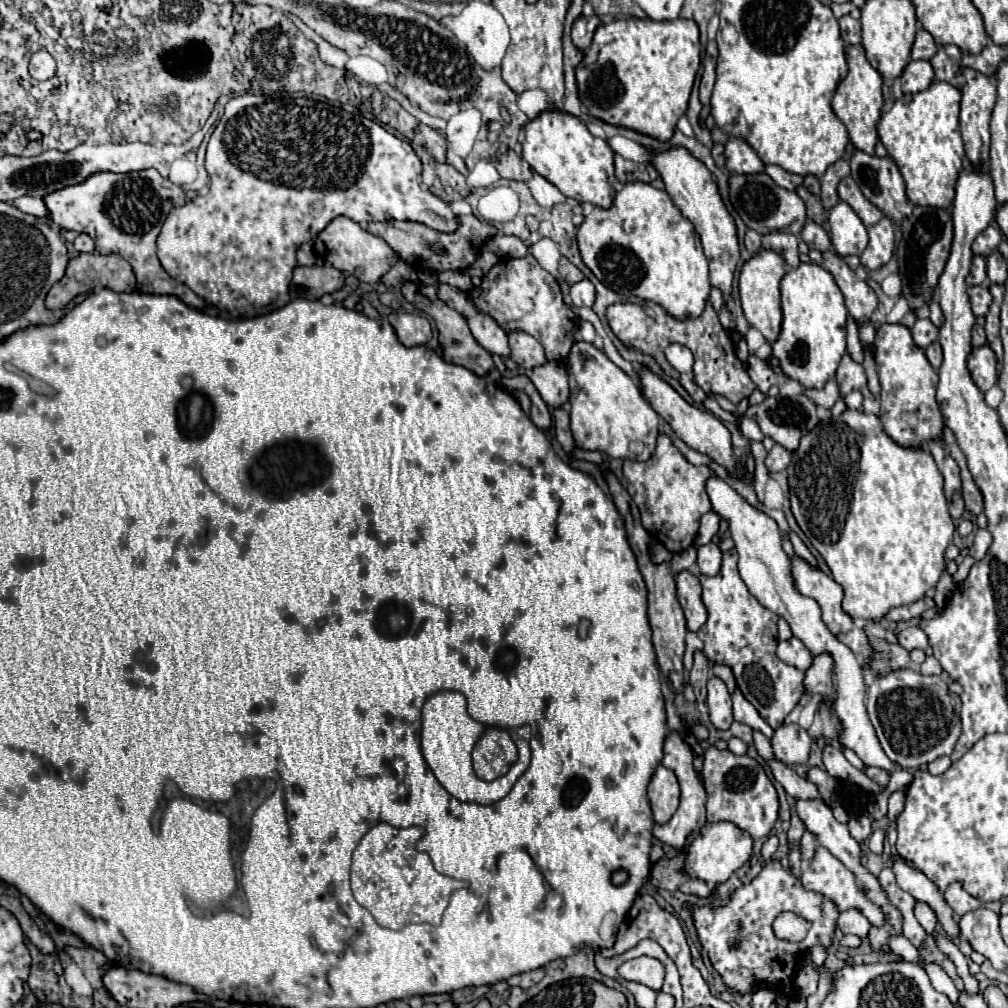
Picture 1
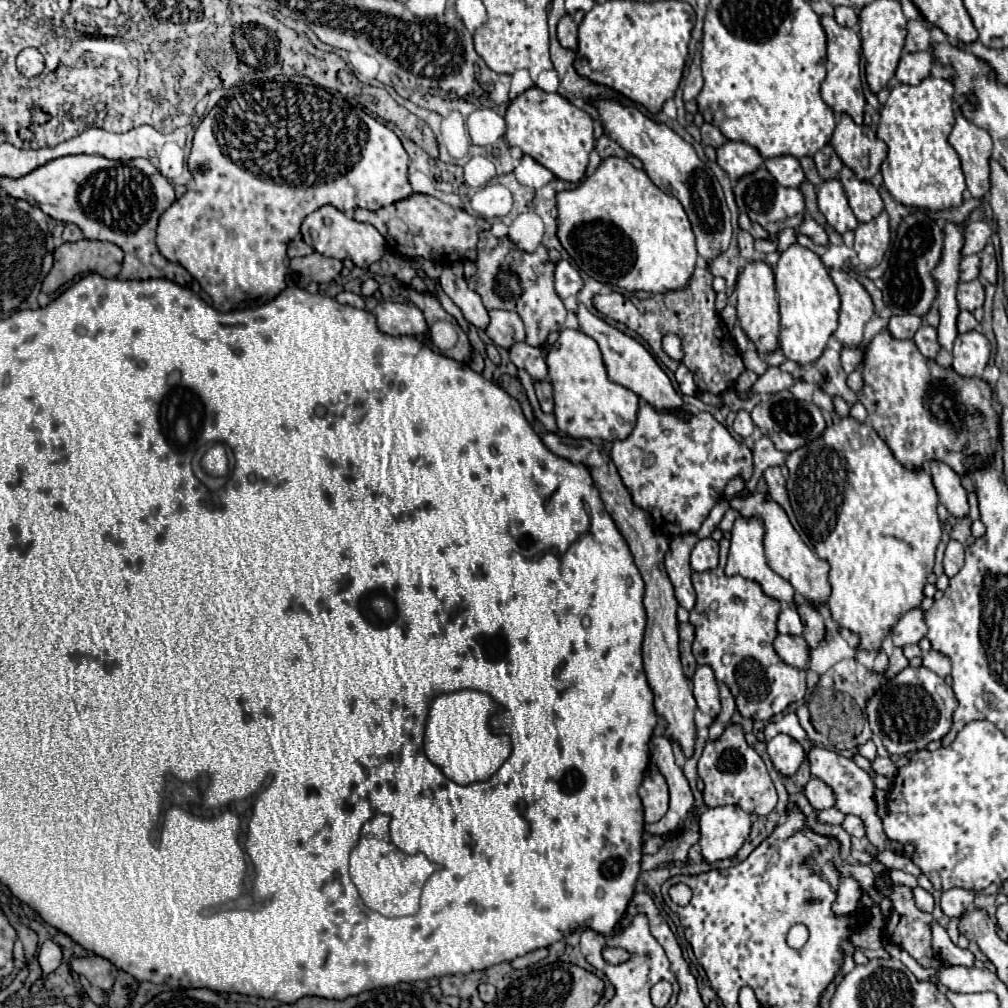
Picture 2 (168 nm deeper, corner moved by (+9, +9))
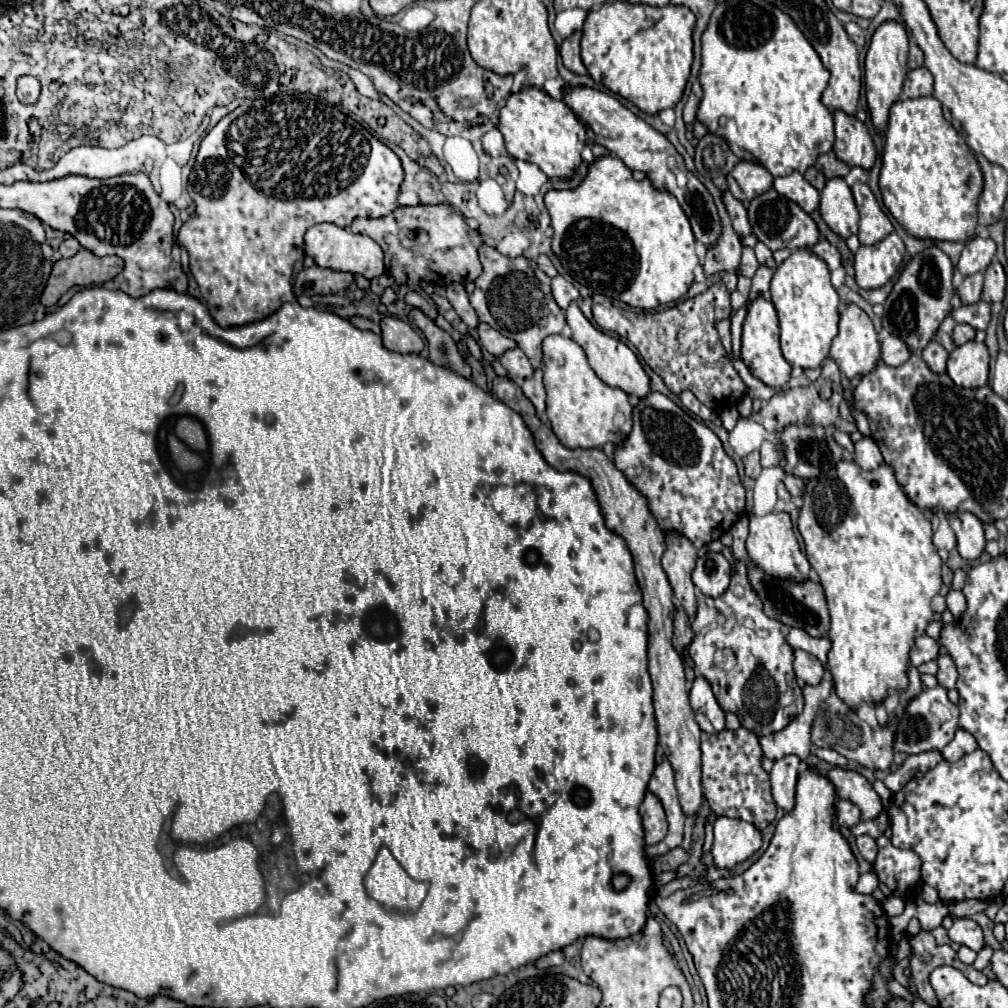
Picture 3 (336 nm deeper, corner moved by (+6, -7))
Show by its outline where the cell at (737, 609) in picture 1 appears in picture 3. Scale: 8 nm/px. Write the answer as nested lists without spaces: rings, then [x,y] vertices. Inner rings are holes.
[[[742,560],[734,562],[734,570],[736,572],[732,574],[730,586],[722,596],[712,598],[712,596],[704,596],[700,592],[696,594],[698,596],[698,612],[692,622],[694,640],[690,644],[690,658],[694,660],[696,670],[710,682],[712,692],[714,692],[718,704],[722,706],[722,710],[734,712],[740,718],[740,724],[744,728],[752,730],[756,736],[766,736],[766,734],[784,730],[798,714],[802,714],[804,696],[802,696],[802,688],[792,672],[792,652],[794,650],[786,642],[786,634],[790,628],[786,624],[780,624],[780,620],[768,618],[764,614],[762,602],[748,580],[748,570]]]

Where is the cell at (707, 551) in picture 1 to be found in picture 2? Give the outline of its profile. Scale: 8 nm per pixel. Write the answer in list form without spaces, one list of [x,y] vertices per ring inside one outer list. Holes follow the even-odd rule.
[[[703,538],[691,552],[691,568],[695,572],[713,570],[719,564],[719,544],[713,538]]]

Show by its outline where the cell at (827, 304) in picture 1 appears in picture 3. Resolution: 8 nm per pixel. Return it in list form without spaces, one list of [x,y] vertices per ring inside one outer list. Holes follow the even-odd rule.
[[[796,250],[792,252],[774,272],[770,294],[774,308],[780,318],[780,346],[784,358],[792,366],[800,368],[820,368],[826,360],[832,340],[838,334],[838,292],[830,282],[830,270],[814,256],[810,250]]]

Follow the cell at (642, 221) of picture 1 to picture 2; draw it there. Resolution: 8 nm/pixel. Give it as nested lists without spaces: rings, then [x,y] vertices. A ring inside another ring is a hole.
[[[609,156],[577,188],[557,192],[557,238],[575,264],[591,278],[629,292],[665,292],[683,288],[695,268],[697,250],[689,218],[675,196],[661,192],[651,178],[625,158]]]

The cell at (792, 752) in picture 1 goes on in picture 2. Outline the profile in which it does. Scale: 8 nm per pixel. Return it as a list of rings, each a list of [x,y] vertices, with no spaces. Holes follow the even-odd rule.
[[[777,734],[773,740],[767,742],[767,752],[769,752],[769,758],[775,766],[775,770],[787,778],[787,776],[793,776],[803,758],[805,758],[805,752],[801,748],[799,742],[795,742],[791,736],[787,734]]]

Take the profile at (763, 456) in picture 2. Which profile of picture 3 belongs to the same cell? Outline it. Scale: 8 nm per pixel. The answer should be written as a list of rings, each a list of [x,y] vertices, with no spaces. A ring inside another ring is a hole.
[[[786,474],[784,476],[784,486],[788,488],[788,492],[792,496],[800,496],[802,490],[804,490],[804,480],[802,478],[796,478],[794,474]]]

